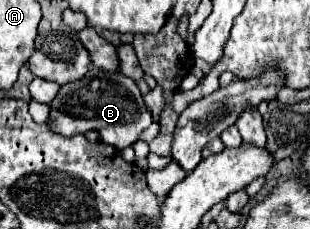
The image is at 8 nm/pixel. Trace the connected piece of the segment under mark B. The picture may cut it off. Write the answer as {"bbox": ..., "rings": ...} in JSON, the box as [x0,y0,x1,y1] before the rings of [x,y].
{"bbox":[47,66,151,150],"rings":[[[95,66],[89,68],[83,80],[63,84],[55,100],[51,100],[49,108],[51,112],[47,124],[51,132],[61,136],[75,136],[97,130],[99,134],[103,134],[103,142],[115,146],[117,150],[133,146],[139,134],[151,124],[151,112],[147,112],[135,80],[123,76],[121,72],[107,72]]]}

